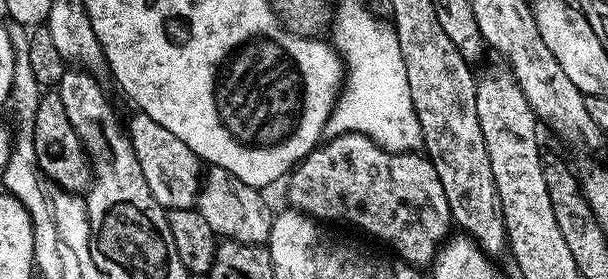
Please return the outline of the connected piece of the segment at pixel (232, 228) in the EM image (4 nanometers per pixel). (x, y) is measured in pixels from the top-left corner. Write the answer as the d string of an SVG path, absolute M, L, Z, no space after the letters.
M211 166L202 177L197 207L201 218L205 218L209 226L213 226L216 237L246 244L266 245L271 237L276 213L271 212L271 204L263 196L266 195L260 189L241 182L241 178L237 178L229 170Z

